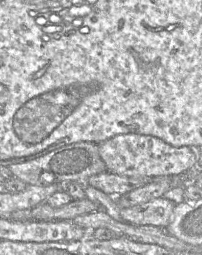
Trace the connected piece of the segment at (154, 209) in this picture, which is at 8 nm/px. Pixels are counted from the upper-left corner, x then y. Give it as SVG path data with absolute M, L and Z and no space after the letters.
M164 198L147 203L121 208L121 220L136 226L165 228L172 220L175 203Z

